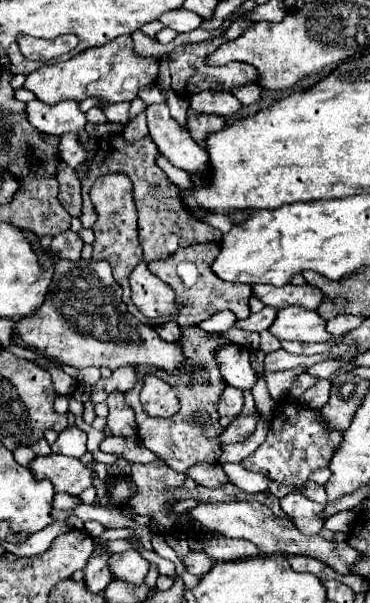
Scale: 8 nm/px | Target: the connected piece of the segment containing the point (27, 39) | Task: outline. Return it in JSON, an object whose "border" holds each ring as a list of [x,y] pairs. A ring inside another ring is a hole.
{"border":[[[18,35],[18,45],[27,59],[46,62],[62,54],[70,53],[78,45],[76,35],[58,35],[56,39],[36,39],[30,35]]]}

